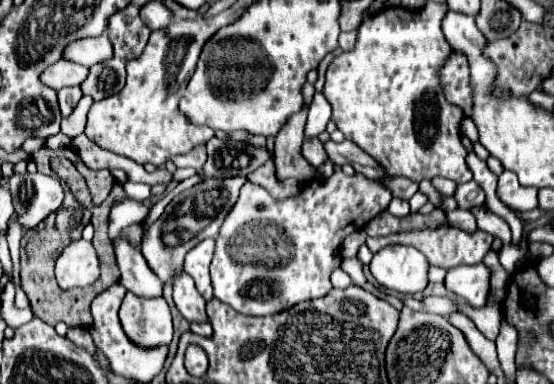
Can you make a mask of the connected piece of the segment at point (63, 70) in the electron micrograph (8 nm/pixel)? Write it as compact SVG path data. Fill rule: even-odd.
M58 60L42 74L42 82L54 90L62 90L66 86L80 86L88 78L90 68L80 66L70 60Z

